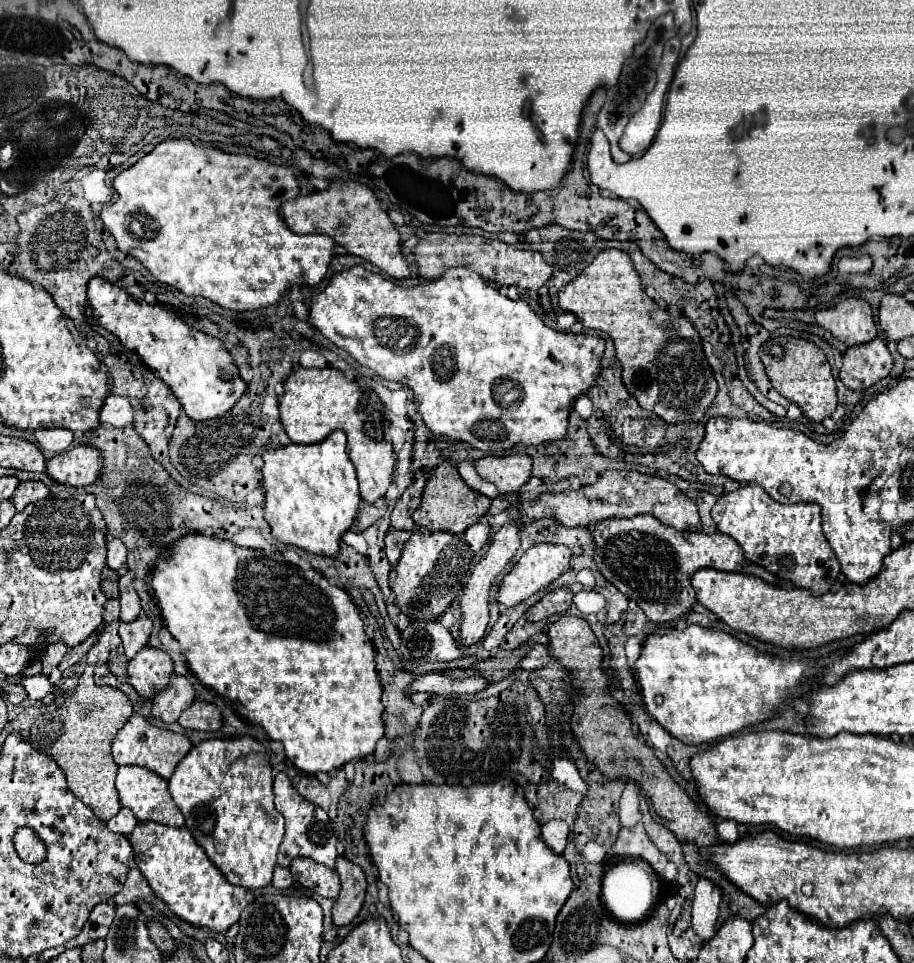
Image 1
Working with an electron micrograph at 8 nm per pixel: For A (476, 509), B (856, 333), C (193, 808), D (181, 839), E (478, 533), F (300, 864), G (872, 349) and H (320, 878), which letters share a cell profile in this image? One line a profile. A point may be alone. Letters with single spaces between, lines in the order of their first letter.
A
B
C
D
E
F H
G

